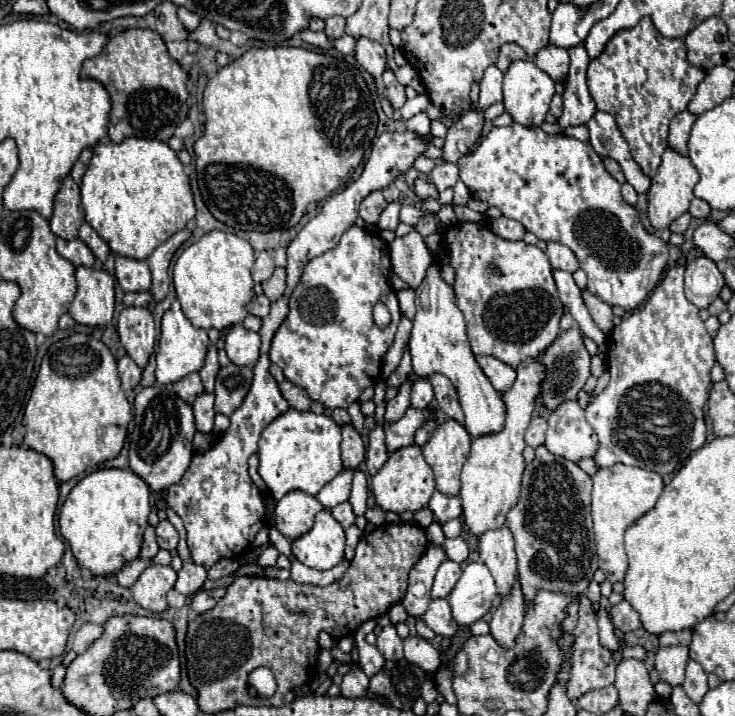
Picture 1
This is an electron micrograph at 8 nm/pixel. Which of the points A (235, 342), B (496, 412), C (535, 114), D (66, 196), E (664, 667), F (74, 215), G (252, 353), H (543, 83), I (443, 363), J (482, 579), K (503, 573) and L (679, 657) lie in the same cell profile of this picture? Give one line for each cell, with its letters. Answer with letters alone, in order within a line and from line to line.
A G
B I
C H
D F
E L
J
K

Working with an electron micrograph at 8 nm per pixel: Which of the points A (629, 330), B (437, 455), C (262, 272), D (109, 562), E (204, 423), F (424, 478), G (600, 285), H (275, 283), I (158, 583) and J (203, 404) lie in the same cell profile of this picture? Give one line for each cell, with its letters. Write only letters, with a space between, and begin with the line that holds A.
A
B
C
D
E J
F
G
H
I

